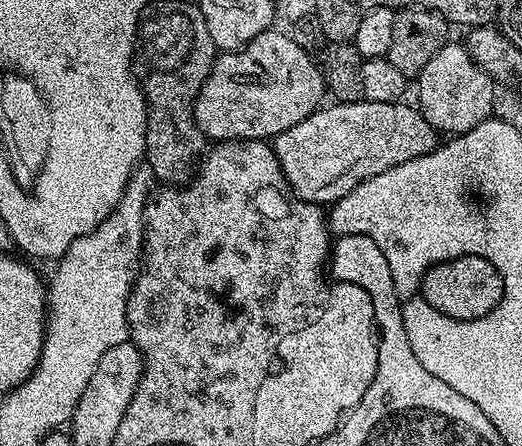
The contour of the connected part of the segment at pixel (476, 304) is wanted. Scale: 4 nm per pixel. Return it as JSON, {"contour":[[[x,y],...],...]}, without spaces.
{"contour":[[[467,255],[450,261],[439,262],[430,266],[422,277],[420,300],[431,303],[435,311],[452,317],[456,321],[477,319],[496,309],[501,298],[505,296],[503,279],[485,258]]]}

